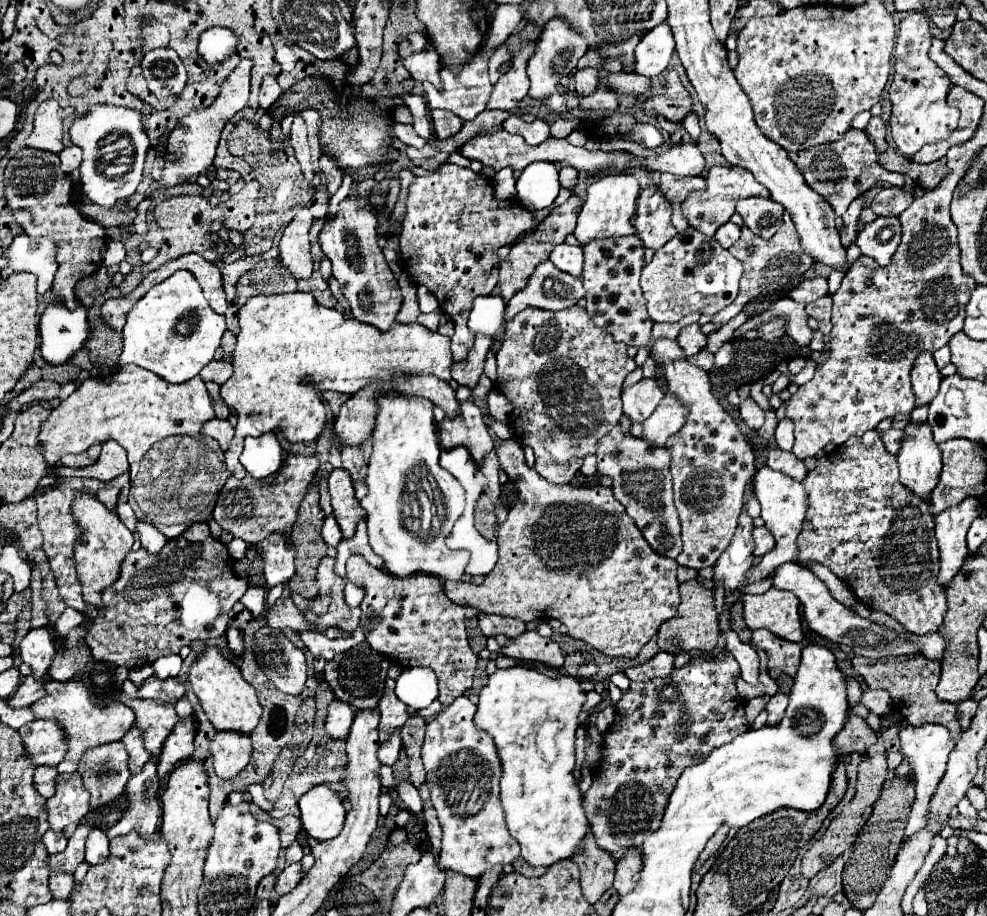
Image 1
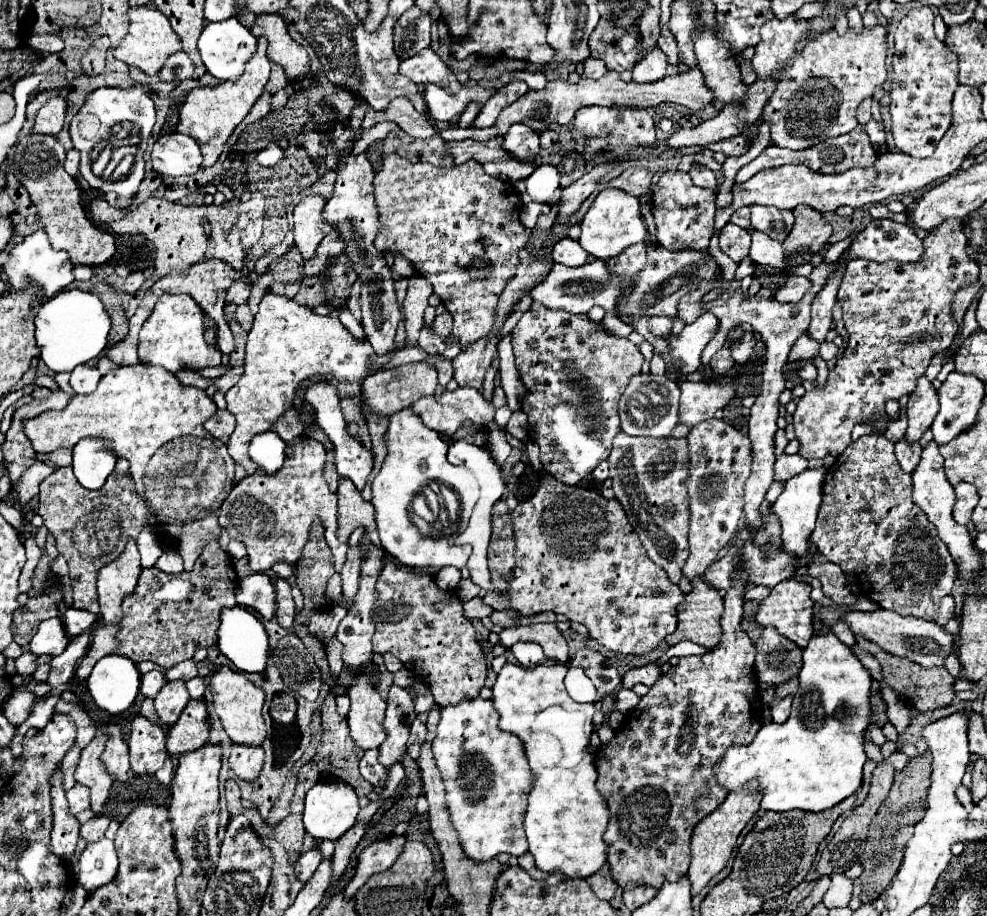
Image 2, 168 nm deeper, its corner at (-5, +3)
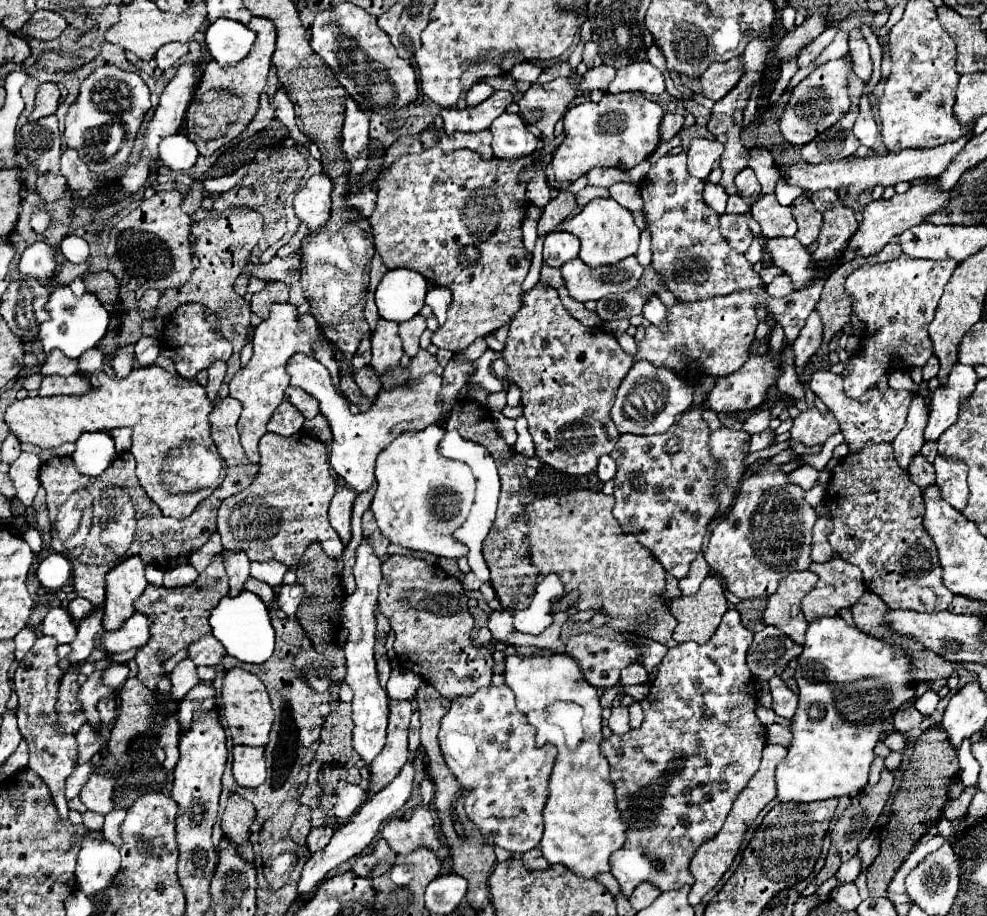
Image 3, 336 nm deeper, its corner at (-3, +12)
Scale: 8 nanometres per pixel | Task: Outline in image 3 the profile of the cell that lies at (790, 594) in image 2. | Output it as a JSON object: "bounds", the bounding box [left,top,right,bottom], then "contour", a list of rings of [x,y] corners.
{"bounds":[763,571,817,645],"contour":[[[811,571],[805,573],[791,573],[789,577],[781,579],[779,589],[769,597],[767,609],[763,613],[765,625],[773,625],[783,631],[789,639],[803,645],[807,621],[801,613],[801,599],[815,587],[817,575]]]}

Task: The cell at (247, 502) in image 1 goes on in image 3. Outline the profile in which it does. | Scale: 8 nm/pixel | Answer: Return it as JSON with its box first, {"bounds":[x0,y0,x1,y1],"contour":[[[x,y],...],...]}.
{"bounds":[217,433,343,567],"contour":[[[267,433],[259,441],[259,453],[261,473],[257,479],[237,497],[225,499],[219,507],[217,533],[221,535],[223,551],[243,551],[249,561],[263,563],[277,559],[287,567],[295,567],[311,543],[321,543],[329,557],[339,559],[343,541],[327,519],[327,507],[337,481],[329,469],[325,443],[305,433],[289,437]]]}

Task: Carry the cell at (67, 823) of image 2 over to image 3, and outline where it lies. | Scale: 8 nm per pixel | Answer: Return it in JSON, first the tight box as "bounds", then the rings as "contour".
{"bounds":[13,637,77,819],"contour":[[[39,637],[33,649],[29,649],[29,653],[19,661],[13,683],[15,683],[15,693],[19,695],[19,707],[15,711],[19,731],[29,745],[27,767],[33,769],[41,777],[41,781],[49,787],[59,815],[67,819],[69,807],[65,799],[65,779],[77,767],[77,741],[75,741],[75,735],[63,733],[57,727],[55,703],[57,703],[59,681],[63,677],[63,671],[57,665],[59,663],[57,647],[59,647],[59,641],[55,637]]]}

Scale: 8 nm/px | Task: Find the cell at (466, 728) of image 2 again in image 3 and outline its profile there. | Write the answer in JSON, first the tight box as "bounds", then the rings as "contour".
{"bounds":[439,685,557,853],"contour":[[[489,685],[467,699],[455,699],[441,721],[439,743],[449,769],[465,787],[465,811],[489,843],[525,853],[543,837],[543,807],[557,749],[537,747],[535,727],[515,707],[507,685]]]}

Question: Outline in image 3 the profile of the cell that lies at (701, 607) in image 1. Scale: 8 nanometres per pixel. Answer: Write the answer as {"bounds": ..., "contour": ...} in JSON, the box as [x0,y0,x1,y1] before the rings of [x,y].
{"bounds":[669,575,729,643],"contour":[[[709,575],[695,595],[677,597],[669,603],[669,611],[677,619],[673,639],[677,643],[707,643],[727,609],[729,603],[723,595],[723,581]]]}

